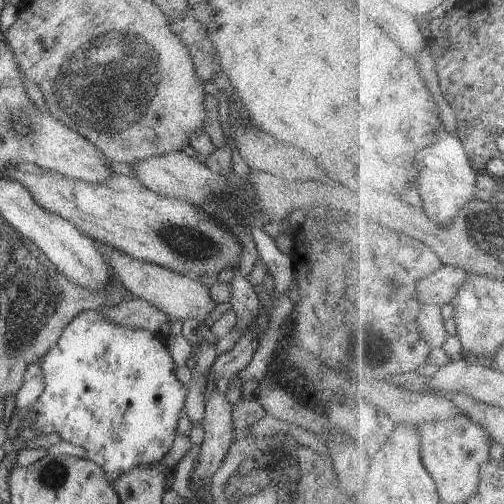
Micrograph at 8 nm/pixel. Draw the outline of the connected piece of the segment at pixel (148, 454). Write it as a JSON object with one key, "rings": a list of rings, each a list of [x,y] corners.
{"rings":[[[99,310],[82,311],[71,320],[70,324],[67,324],[62,329],[59,339],[55,342],[55,347],[52,347],[40,358],[38,366],[42,370],[43,391],[35,400],[33,408],[29,410],[19,424],[23,429],[31,428],[31,430],[35,430],[39,434],[53,434],[55,432],[61,440],[71,442],[75,446],[81,446],[87,452],[87,459],[100,466],[109,478],[114,477],[116,473],[127,472],[130,468],[136,466],[147,467],[153,465],[161,460],[167,450],[171,448],[171,442],[175,438],[177,420],[179,420],[179,414],[181,414],[184,407],[186,388],[175,377],[177,367],[174,365],[168,349],[165,348],[165,344],[161,340],[157,340],[150,331],[118,326],[103,314],[100,314]]]}

